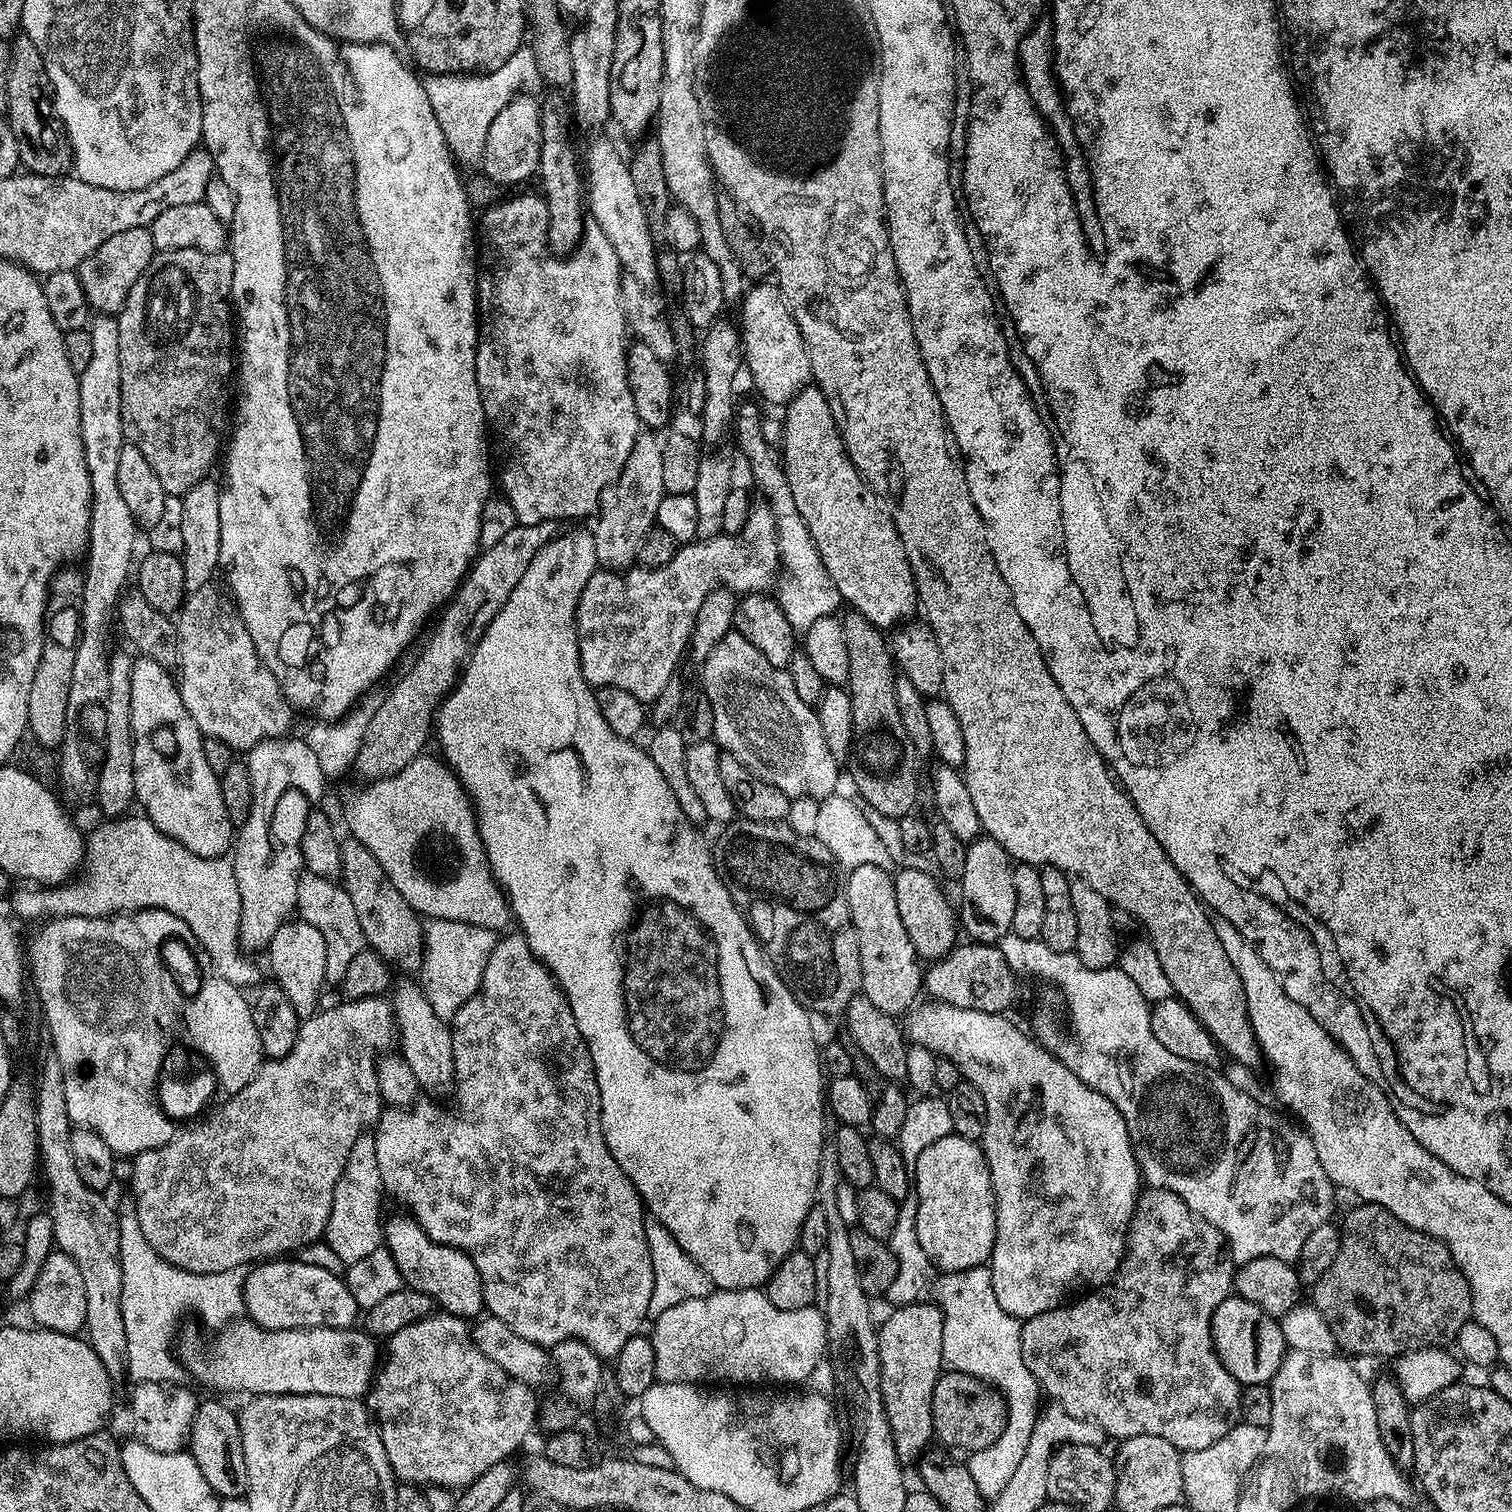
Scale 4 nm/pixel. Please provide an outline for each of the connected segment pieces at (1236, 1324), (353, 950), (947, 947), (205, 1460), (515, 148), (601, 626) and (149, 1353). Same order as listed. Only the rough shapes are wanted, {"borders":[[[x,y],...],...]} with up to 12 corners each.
{"borders":[[[1230,1294],[1212,1345],[1242,1386],[1271,1385],[1286,1345],[1277,1317]],[[304,872],[295,909],[326,945],[325,981],[340,983],[366,946],[350,896]],[[920,868],[894,876],[916,955],[935,962],[958,943],[958,912]],[[197,1403],[186,1448],[217,1496],[247,1493],[240,1417]],[[519,94],[486,136],[482,167],[496,184],[533,179],[541,105]],[[776,515],[592,573],[580,669],[655,702],[713,588],[769,591]],[[118,1208],[129,1377],[175,1385],[176,1323],[244,1312],[243,1267],[194,1274]]]}

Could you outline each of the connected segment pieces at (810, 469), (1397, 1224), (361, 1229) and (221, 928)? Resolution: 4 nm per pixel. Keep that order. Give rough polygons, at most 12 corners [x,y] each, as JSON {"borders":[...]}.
{"borders":[[[820,388],[783,412],[794,506],[843,603],[917,611],[891,511]],[[1363,1202],[1311,1285],[1337,1349],[1444,1348],[1473,1319],[1440,1240]],[[360,1135],[306,1266],[343,1277],[383,1243],[375,1137]],[[147,816],[87,833],[82,871],[13,891],[11,915],[161,908],[220,980],[262,980],[240,946],[227,855],[202,858]]]}

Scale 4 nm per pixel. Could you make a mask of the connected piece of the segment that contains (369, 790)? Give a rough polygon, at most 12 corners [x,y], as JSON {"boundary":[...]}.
{"boundary":[[435,755],[349,798],[351,839],[417,914],[510,909],[472,797]]}

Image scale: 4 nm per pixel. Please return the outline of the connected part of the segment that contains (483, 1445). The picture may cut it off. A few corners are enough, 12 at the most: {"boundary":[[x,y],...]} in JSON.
{"boundary":[[463,1319],[387,1337],[366,1393],[397,1481],[463,1490],[537,1393]]}

